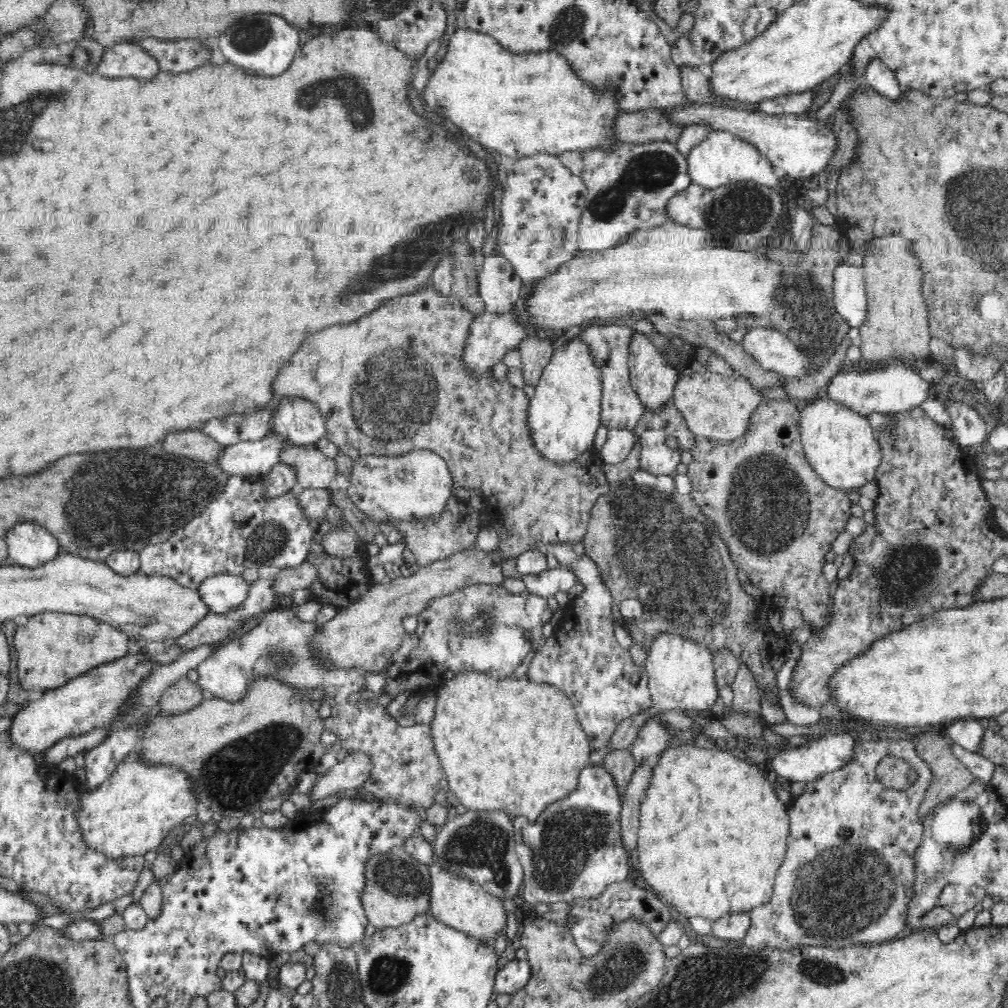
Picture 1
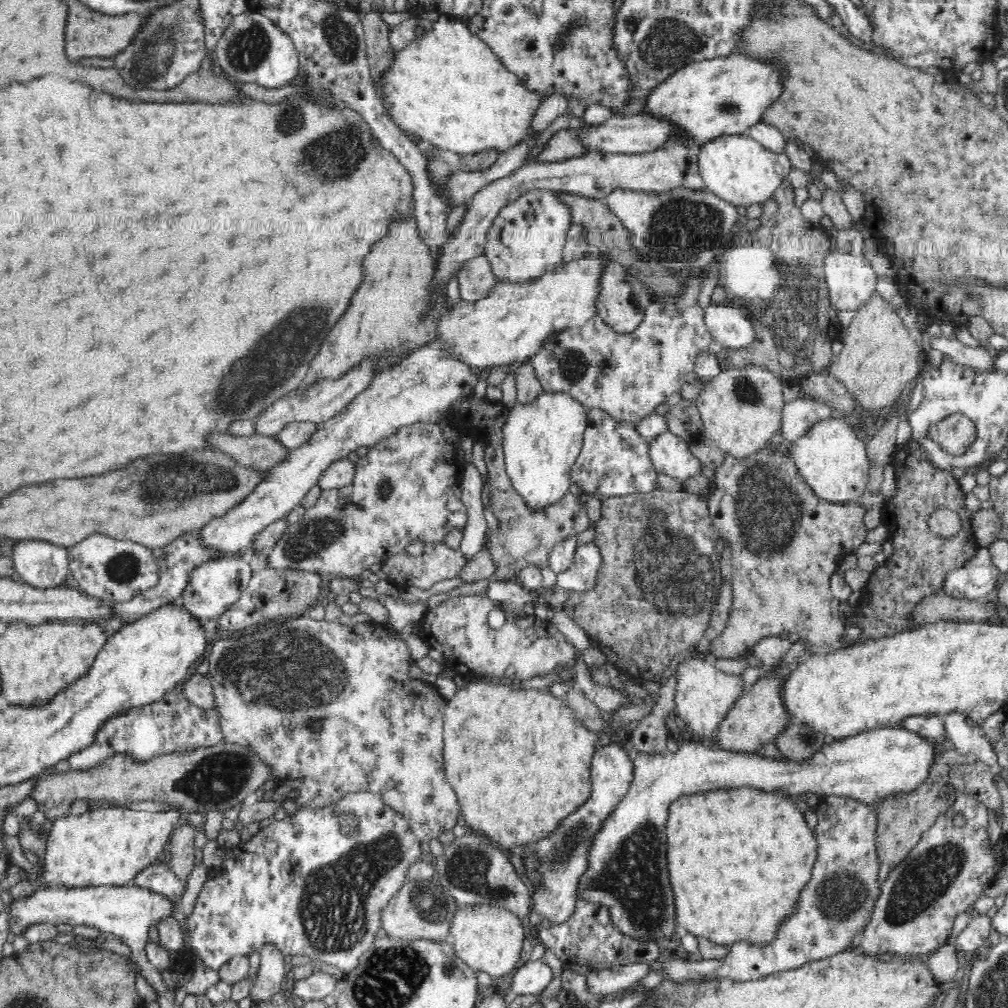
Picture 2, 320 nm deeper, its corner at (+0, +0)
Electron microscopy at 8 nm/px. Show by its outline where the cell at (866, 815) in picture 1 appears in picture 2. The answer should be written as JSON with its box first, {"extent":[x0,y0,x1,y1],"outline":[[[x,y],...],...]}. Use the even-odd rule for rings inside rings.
{"extent":[668,795,883,982],"outline":[[[846,795],[821,796],[814,808],[818,815],[818,825],[813,831],[817,842],[817,855],[810,871],[809,881],[802,887],[793,911],[778,923],[773,937],[762,945],[746,939],[735,940],[729,948],[730,952],[724,958],[702,959],[702,962],[692,960],[692,963],[689,961],[688,964],[670,962],[668,970],[670,978],[676,978],[676,982],[694,976],[726,977],[735,981],[747,981],[780,971],[794,970],[805,962],[830,957],[850,949],[858,940],[858,934],[864,932],[868,916],[872,916],[872,908],[875,908],[876,900],[880,898],[883,865],[877,847],[879,824],[877,808],[875,803],[865,803]]]}

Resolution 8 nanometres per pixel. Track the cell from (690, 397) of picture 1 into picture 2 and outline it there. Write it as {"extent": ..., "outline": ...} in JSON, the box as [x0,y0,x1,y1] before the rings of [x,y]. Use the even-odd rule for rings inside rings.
{"extent":[693,363,785,458],"outline":[[[750,363],[741,368],[723,370],[718,376],[704,379],[704,383],[693,401],[714,447],[742,458],[766,445],[780,428],[785,405],[782,393],[785,381],[780,376]]]}

